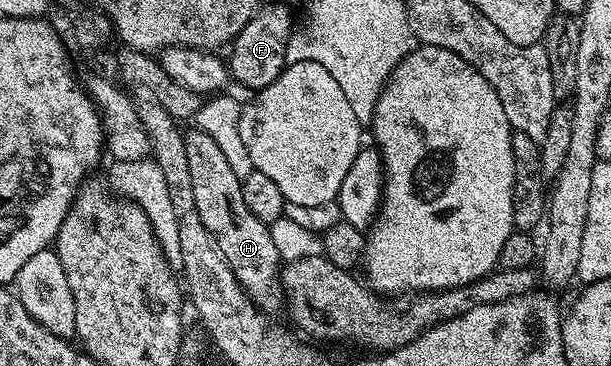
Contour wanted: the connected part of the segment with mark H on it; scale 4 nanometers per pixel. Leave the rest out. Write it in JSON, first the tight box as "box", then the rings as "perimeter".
{"box":[183,127,285,314],"perimeter":[[[192,127],[191,130],[188,128],[183,142],[185,143],[185,159],[189,159],[189,175],[193,182],[193,203],[197,203],[197,215],[201,215],[201,223],[205,223],[209,235],[213,235],[213,239],[221,247],[221,252],[225,255],[225,263],[229,263],[236,282],[251,297],[253,303],[265,314],[278,314],[278,309],[284,308],[285,298],[281,276],[281,258],[277,246],[273,243],[270,228],[264,221],[257,219],[257,215],[253,215],[253,211],[249,211],[248,205],[245,204],[242,180],[229,165],[224,152],[217,147],[217,143],[207,133],[198,127]]]}

